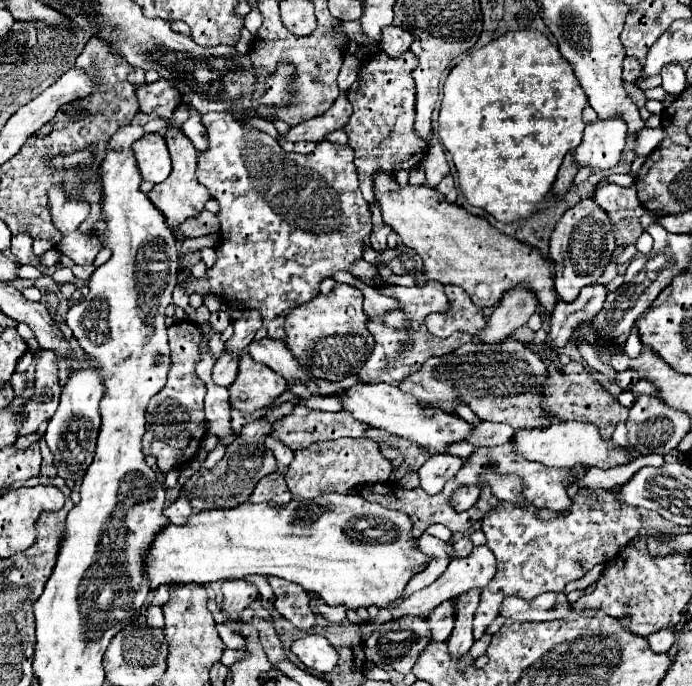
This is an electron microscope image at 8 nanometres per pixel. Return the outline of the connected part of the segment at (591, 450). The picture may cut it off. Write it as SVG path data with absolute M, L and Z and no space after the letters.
M580 421L552 423L548 427L534 427L534 429L516 429L514 437L510 439L510 445L516 455L528 461L540 461L546 467L572 467L576 463L582 463L586 467L596 465L598 469L612 469L634 459L632 451L626 451L612 441L602 441L596 425Z

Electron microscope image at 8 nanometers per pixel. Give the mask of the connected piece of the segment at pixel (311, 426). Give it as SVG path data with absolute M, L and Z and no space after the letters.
M298 399L294 411L274 423L272 437L280 439L284 445L310 445L312 441L328 441L338 437L364 437L370 427L350 417L348 411L326 413L316 411Z

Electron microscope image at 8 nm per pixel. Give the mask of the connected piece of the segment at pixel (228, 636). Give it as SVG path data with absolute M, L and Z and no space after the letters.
M218 625L218 633L220 633L220 637L222 637L222 641L224 641L224 645L228 649L244 649L246 647L246 637L236 633L236 631L232 631L230 627Z

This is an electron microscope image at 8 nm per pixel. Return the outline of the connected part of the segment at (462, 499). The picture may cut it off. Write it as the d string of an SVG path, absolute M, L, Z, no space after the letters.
M463 485L458 488L452 497L450 497L450 505L456 511L466 511L468 507L472 507L480 497L480 485Z

